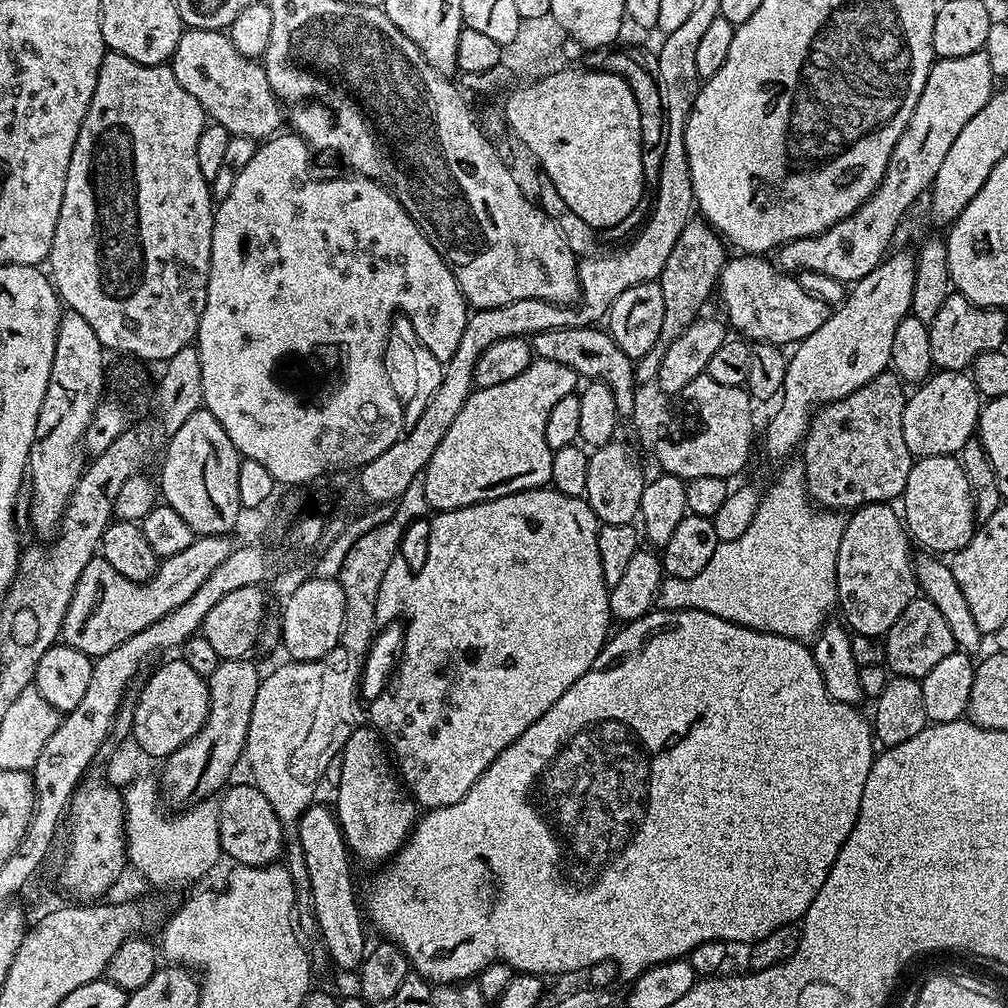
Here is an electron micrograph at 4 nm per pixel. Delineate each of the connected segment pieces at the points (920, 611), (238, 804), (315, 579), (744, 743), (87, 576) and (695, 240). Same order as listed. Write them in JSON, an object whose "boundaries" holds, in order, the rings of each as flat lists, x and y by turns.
{"boundaries":[[[927,598,914,599,910,606,906,606,906,610,902,610,902,618,898,618,894,626,890,626,883,645,889,673,909,676,918,681,930,674,930,670,934,670,934,666,938,666,938,662,942,662,946,654,957,651,954,634,950,634,950,625,946,623,942,610,938,610,938,606,934,606,934,602]],[[252,782,234,784,218,800,220,809,218,838,220,839,221,853,227,859,229,856,230,859,236,860,232,862,237,865,262,866,279,861,286,847,283,832,285,829,279,818,275,816,274,808,266,800,262,791,256,788]],[[317,574,310,575,309,580,304,580,288,596,284,604,284,616,279,617,280,639,282,648,289,652,288,656,293,661,316,660,334,650,340,643,342,634,342,614,346,610,346,594,342,594,339,579,328,579]],[[683,608,683,609,682,609,682,610,670,610,670,611,669,611,669,612,665,612,665,611,663,611,663,610,653,610,653,611,651,611,651,612,649,612,649,613,648,613,648,615,646,615,646,616,643,616,643,617,642,617,642,618,638,618,638,619,637,619,637,620,633,620,633,621,631,621,631,622,628,622,628,623,625,623,625,624,624,624,624,625,623,625,623,627,621,627,621,628,624,628,624,629,622,629,622,630,621,630,621,632,620,632,620,633,618,633,618,634,617,634,617,636,616,636,616,633,615,633,615,635,613,635,613,636,612,636,612,637,611,637,611,639,609,639,609,641,608,641,608,643,607,643,607,644,605,644,605,645,604,645,604,648,603,648,603,650,602,650,602,651,601,651,601,652,600,652,600,653,599,653,599,654,598,654,598,658,597,658,597,659,596,659,596,660,595,660,595,661,594,661,594,663,593,663,593,664,592,664,592,668,591,668,591,669,590,669,590,670,586,670,586,674,582,674,582,678,578,678,578,682,574,682,574,686,570,686,570,690,566,690,566,694,562,694,562,698,558,698,558,702,554,702,554,706,550,706,550,710,546,710,546,714,542,714,542,718,538,718,538,722,534,722,534,726,530,726,530,730,526,730,526,734,522,734,522,735,521,735,521,736,520,736,520,737,519,737,519,738,518,738,518,739,516,739,516,741,515,741,515,742,514,742,514,743,512,743,512,745,511,745,511,746,509,746,509,747,508,747,508,748,507,748,507,749,506,749,506,750,502,750,502,754,498,754,498,758,494,758,494,762,493,762,493,763,492,763,492,765,491,765,491,766,489,766,489,768,488,768,488,769,487,769,487,770,485,770,485,772,484,772,484,773,482,773,482,774,481,774,481,775,480,775,480,777,479,777,479,778,478,778,478,782,474,782,474,786,470,786,470,790,469,790,469,791,468,791,468,792,467,792,467,793,466,793,466,794,465,794,465,796,463,796,463,798,462,798,462,799,460,799,460,801,459,801,459,802,458,802,458,803,457,803,457,804,451,804,451,805,450,805,450,806,446,806,446,807,445,807,445,808,433,808,433,809,431,809,431,810,428,810,428,811,425,811,425,812,424,812,424,813,423,813,423,815,421,815,421,816,420,816,420,817,419,817,419,819,417,819,417,821,416,821,416,823,415,823,415,825,414,825,414,827,413,827,413,829,412,829,412,832,411,832,411,833,410,833,410,835,409,835,409,836,408,836,408,841,406,841,406,843,405,843,405,844,403,844,403,845,402,845,402,847,401,847,401,848,400,848,400,850,399,850,399,852,397,852,397,853,396,853,396,855,395,855,395,856,393,856,393,857,392,857,392,859,391,859,391,860,389,860,389,861,387,861,387,863,385,863,385,864,384,864,384,865,383,865,383,867,381,867,381,868,380,868,380,869,379,869,379,871,380,871,380,870,381,870,381,872,380,872,380,873,378,873,378,874,377,874,377,876,376,876,376,877,374,877,374,878,373,878,373,880,372,880,372,881,370,881,370,882,369,882,369,884,368,884,368,885,366,885,366,886,365,886,365,888,364,888,364,890,363,890,363,888,362,888,362,908,363,908,363,911,364,911,364,912,365,912,365,913,367,913,367,915,368,915,368,912,369,912,369,914,370,914,370,915,372,915,372,924,373,924,373,926,374,926,374,927,376,927,376,928,377,928,377,930,378,930,378,931,380,931,380,932,381,932,381,934,382,934,382,935,380,935,380,936,381,936,381,937,383,937,383,939,384,939,384,940,385,940,385,941,392,941,392,942,393,942,393,943,395,943,395,944,396,944,396,945,397,945,397,946,398,946,398,947,400,947,400,948,401,948,401,950,402,950,402,951,403,951,403,952,404,952,404,954,405,954,405,956,406,956,406,958,407,958,407,959,408,959,408,962,409,962,409,965,411,965,411,967,412,967,412,968,413,968,413,969,414,969,414,972,415,972,415,975,418,975,418,976,423,976,423,977,424,977,424,979,425,979,425,980,427,980,427,981,429,981,429,982,431,982,431,983,432,983,432,984,433,984,433,985,436,985,436,986,452,986,452,985,455,985,455,984,456,984,456,983,457,983,457,982,468,982,468,981,471,981,471,980,472,980,472,979,473,979,473,978,475,978,475,977,477,977,477,976,479,976,479,974,480,974,480,972,481,972,481,970,483,970,483,969,484,969,484,968,486,968,486,967,488,967,488,966,490,966,490,965,491,965,491,964,495,964,495,963,497,963,497,962,499,962,499,963,501,963,501,964,508,964,508,965,510,965,510,967,511,967,511,968,512,968,512,969,514,969,514,970,515,970,515,971,516,971,516,972,517,972,517,973,521,973,521,972,529,972,529,973,530,973,530,974,534,974,534,975,535,975,535,976,539,976,539,977,541,977,541,978,544,978,544,977,548,977,548,976,560,976,560,975,562,975,562,974,563,974,563,972,580,972,580,971,581,971,581,972,580,972,580,973,583,973,583,972,584,972,584,971,585,971,585,970,587,970,587,969,590,969,590,968,593,968,593,967,594,967,594,966,595,966,595,965,596,965,596,964,597,964,597,963,598,963,598,962,606,962,606,961,607,961,607,960,609,960,609,961,610,961,610,962,614,962,614,963,615,963,615,964,616,964,616,967,617,967,617,969,619,969,619,968,621,968,621,967,622,967,622,966,626,966,626,967,627,967,627,968,628,968,628,972,644,972,644,971,646,971,646,969,648,969,648,968,649,968,649,967,650,967,650,966,658,966,658,965,659,965,659,964,661,964,661,963,662,963,662,962,670,962,670,961,671,961,671,960,679,960,679,959,681,959,681,958,684,958,684,957,687,957,687,955,688,955,688,953,690,953,690,952,692,952,692,951,693,951,693,950,695,950,695,948,697,948,697,947,698,947,698,946,702,946,702,942,714,942,714,941,715,941,715,940,723,940,723,941,724,941,724,943,725,943,725,944,727,944,727,945,729,945,729,946,735,946,735,944,745,944,745,946,751,946,751,945,753,945,753,944,755,944,755,943,756,943,756,941,758,941,758,940,762,940,762,939,764,939,764,938,766,938,766,936,767,936,767,935,770,935,770,933,771,933,771,932,774,932,774,931,776,931,776,930,778,930,778,929,779,929,779,928,786,928,786,927,789,927,789,926,792,926,792,925,795,925,795,924,796,924,796,923,797,923,797,922,800,922,800,921,803,921,803,919,804,919,804,916,805,916,805,914,807,914,807,913,808,913,808,907,809,907,809,906,810,906,810,902,814,902,814,898,815,898,815,897,816,897,816,895,817,895,817,894,818,894,818,890,822,890,822,882,826,882,826,878,827,878,827,877,828,877,828,875,829,875,829,874,830,874,830,870,831,870,831,869,832,869,832,867,833,867,833,866,834,866,834,862,835,862,835,861,836,861,836,859,837,859,837,858,838,858,838,850,842,850,842,846,843,846,843,845,844,845,844,843,845,843,845,842,846,842,846,838,847,838,847,837,848,837,848,835,849,835,849,834,850,834,850,830,854,830,854,822,855,822,855,821,856,821,856,819,857,819,857,818,858,818,858,810,859,810,859,809,860,809,860,807,861,807,861,806,862,806,862,789,863,789,863,788,864,788,864,787,865,787,865,786,866,786,866,774,870,774,870,766,871,766,871,765,872,765,872,762,873,762,873,759,874,759,874,751,873,751,873,752,872,752,872,744,873,744,873,745,874,745,874,728,873,728,873,725,872,725,872,724,871,724,871,723,870,723,870,720,869,720,869,717,868,717,868,720,867,720,867,718,866,718,866,717,864,717,864,716,863,716,863,714,862,714,862,713,860,713,860,711,861,711,861,709,860,709,860,708,859,708,859,707,857,707,857,705,854,705,854,704,847,704,847,703,846,703,846,702,838,702,838,701,837,701,837,700,835,700,835,699,834,699,834,698,830,698,830,694,829,694,829,693,828,693,828,691,827,691,827,690,826,690,826,682,825,682,825,681,824,681,824,679,823,679,823,678,822,678,822,674,821,674,821,673,820,673,820,671,819,671,819,670,818,670,818,666,817,666,817,665,816,665,816,663,815,663,815,662,814,662,814,658,813,658,813,657,812,657,812,649,811,649,811,647,809,647,809,645,808,645,808,644,807,644,807,643,804,643,804,642,801,642,801,641,799,641,799,640,791,640,791,639,790,639,790,638,786,638,786,637,785,637,785,636,779,636,779,635,778,635,778,634,774,634,774,633,773,633,773,632,759,632,759,631,758,631,758,630,754,630,754,629,753,629,753,628,744,628,744,627,743,627,743,626,742,626,742,625,741,625,741,624,735,624,735,623,734,623,734,622,730,622,730,621,729,621,729,620,727,620,727,619,726,619,726,618,718,618,718,617,717,617,717,616,715,616,715,615,714,615,714,614,706,614,706,613,705,613,705,612,703,612,703,611,702,611,702,610,690,610,690,609,689,609,689,608]],[[196,536,186,546,186,550,181,550,179,554,163,557,156,565,156,572,151,580,146,582,132,582,130,578,122,578,110,562,104,560,103,555,97,554,90,562,86,562,86,570,82,570,82,578,78,578,78,586,74,586,74,594,70,598,70,606,66,610,66,618,60,627,60,634,63,643,68,644,74,650,82,650,82,654,93,658,102,654,110,654,114,646,122,646,126,638,138,634,138,630,146,630,146,626,151,626,153,622,158,622,158,618,166,618,170,610,178,610,182,602,186,602,198,591,198,586,210,578,214,569,221,565,231,554,234,547,228,536]],[[700,218,689,219,688,225,678,234,678,242,674,242,674,250,670,250,670,258,666,258,666,266,662,266,662,274,658,281,662,290,662,334,658,334,658,342,640,360,635,361,637,381,655,381,658,370,662,366,662,358,666,350,670,350,670,342,678,338,695,320,701,319,704,303,713,299,720,271,726,259,725,241,711,224]]]}

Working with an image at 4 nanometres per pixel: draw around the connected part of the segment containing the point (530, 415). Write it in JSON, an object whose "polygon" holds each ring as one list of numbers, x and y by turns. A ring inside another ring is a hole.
{"polygon":[[536,358,518,378,472,391,462,410,458,410,454,426,446,430,446,438,438,442,434,458,423,470,429,509,448,512,482,500,545,487,551,478,554,451,546,442,546,418,550,418,550,409,561,398,573,395,577,388,578,377,570,366]]}

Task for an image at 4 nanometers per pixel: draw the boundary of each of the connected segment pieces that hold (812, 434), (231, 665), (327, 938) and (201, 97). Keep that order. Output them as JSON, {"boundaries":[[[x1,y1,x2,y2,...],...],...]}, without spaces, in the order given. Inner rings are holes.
{"boundaries":[[[889,370,878,374,866,386,862,386,854,394,850,394,841,400,833,400,831,404,825,404,815,409,812,420,808,424,808,434,802,441,802,463,804,466,804,483,808,486,808,495,819,507,825,510,855,510,863,504,887,504,901,499,906,490,906,478,910,478,910,470,914,463,912,451,906,446,906,438,902,438,902,414,904,413,904,402,906,399,906,385,895,372]],[[248,658,221,660,218,670,206,677,208,696,212,700,208,707,208,721,197,736,166,757,164,773,158,776,158,791,169,809,191,808,201,800,215,797,229,783,232,767,241,763,250,728,250,714,262,679,262,672,250,661]],[[313,802,302,814,298,829,298,844,305,852,307,873,310,874,314,894,315,927,328,947,329,956,338,967,359,969,366,955,364,924,360,921,362,910,358,905,358,890,352,886,353,861,340,822,329,805,327,808,320,802]],[[188,28,178,38,178,46,170,61,174,78,182,90,190,90,204,108,209,121,226,126,233,136,248,136,257,142,281,131,282,105,268,85,263,63,238,54,227,34,211,28]]]}

